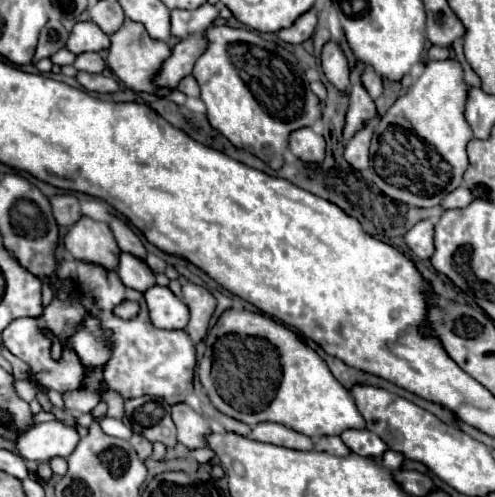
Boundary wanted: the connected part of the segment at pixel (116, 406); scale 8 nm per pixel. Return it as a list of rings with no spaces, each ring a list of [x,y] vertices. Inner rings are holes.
[[[105,391],[103,395],[103,401],[107,403],[107,407],[109,407],[109,411],[107,411],[107,415],[109,417],[115,417],[115,419],[120,419],[123,422],[125,422],[128,426],[129,421],[125,419],[125,413],[124,413],[124,402],[125,399],[119,395],[119,393],[115,393],[115,391]]]

